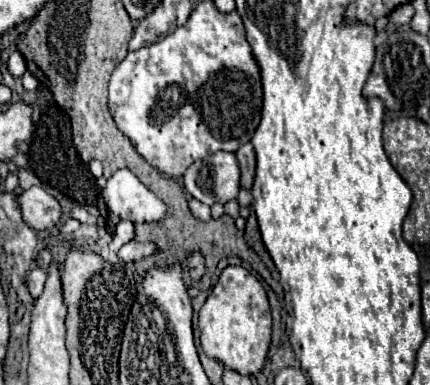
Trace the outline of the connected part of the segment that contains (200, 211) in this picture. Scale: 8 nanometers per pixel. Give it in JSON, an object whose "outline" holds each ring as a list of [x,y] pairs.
{"outline":[[[192,198],[188,204],[190,204],[190,210],[192,210],[192,214],[194,214],[196,218],[200,218],[200,220],[210,220],[210,206],[208,206],[208,204],[204,204],[204,202],[196,200],[196,198]]]}

